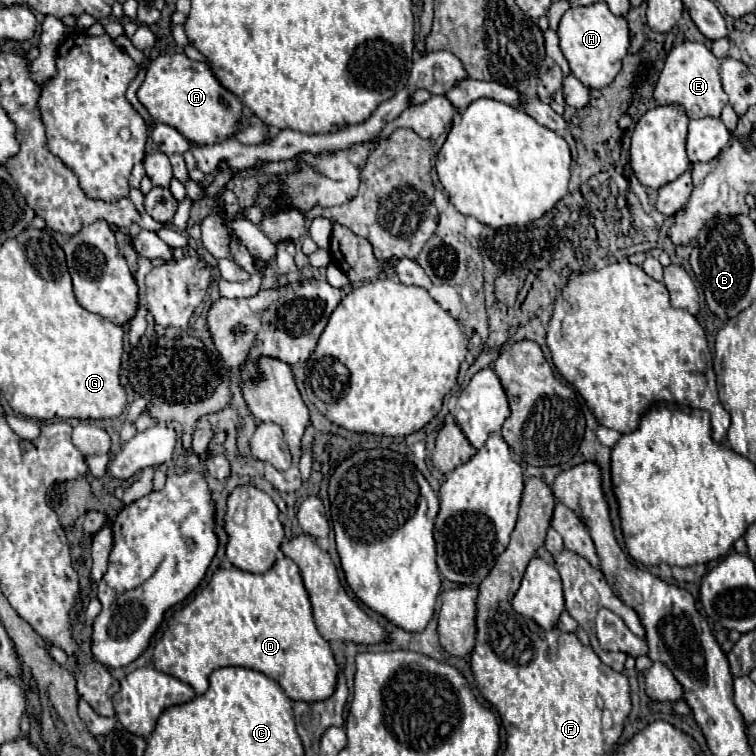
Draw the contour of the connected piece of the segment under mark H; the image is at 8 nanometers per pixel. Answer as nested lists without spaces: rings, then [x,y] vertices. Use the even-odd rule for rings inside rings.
[[[605,2],[571,6],[559,22],[559,46],[571,66],[571,74],[587,88],[605,88],[621,70],[621,60],[629,50],[629,26],[623,16],[611,14]]]

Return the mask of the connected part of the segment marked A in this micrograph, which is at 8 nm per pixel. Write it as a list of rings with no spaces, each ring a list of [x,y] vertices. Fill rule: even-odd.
[[[159,54],[149,64],[137,98],[155,122],[177,128],[185,138],[197,144],[215,144],[231,138],[243,114],[243,104],[233,92],[219,84],[211,68],[203,62],[193,62],[185,54]]]

